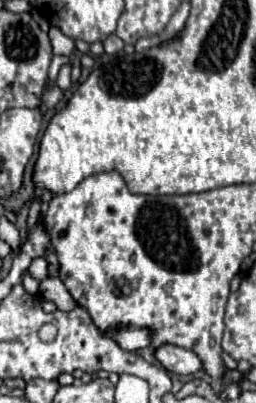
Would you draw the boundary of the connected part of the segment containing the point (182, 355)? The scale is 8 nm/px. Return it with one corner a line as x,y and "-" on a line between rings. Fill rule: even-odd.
158,346
154,356
158,358
158,362
168,370
168,372
174,372
174,374
180,374
180,376
188,376
188,374
194,374
202,368
202,362
198,360
198,356
190,350
184,350
184,348
178,348
178,346

